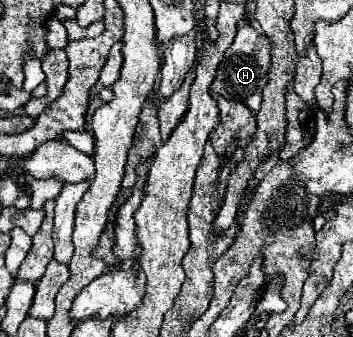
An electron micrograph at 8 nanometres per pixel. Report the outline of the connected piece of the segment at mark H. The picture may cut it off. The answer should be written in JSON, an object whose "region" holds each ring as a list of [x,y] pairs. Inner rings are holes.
{"region":[[[250,23],[240,25],[234,43],[226,49],[224,59],[216,71],[214,87],[210,89],[214,97],[226,95],[228,99],[238,99],[246,103],[252,111],[258,111],[260,101],[262,101],[262,89],[268,83],[268,69],[270,69],[270,51],[272,51],[272,41],[264,31],[254,29]]]}

